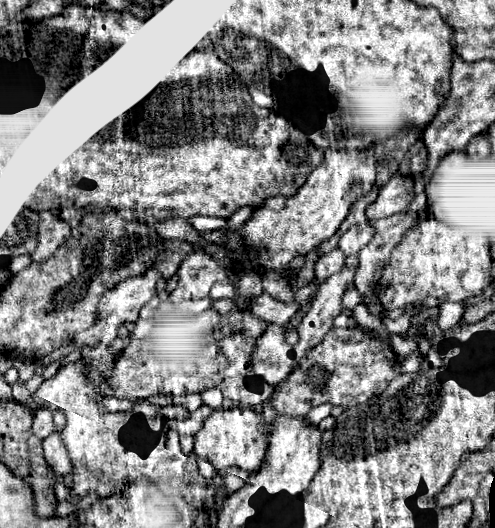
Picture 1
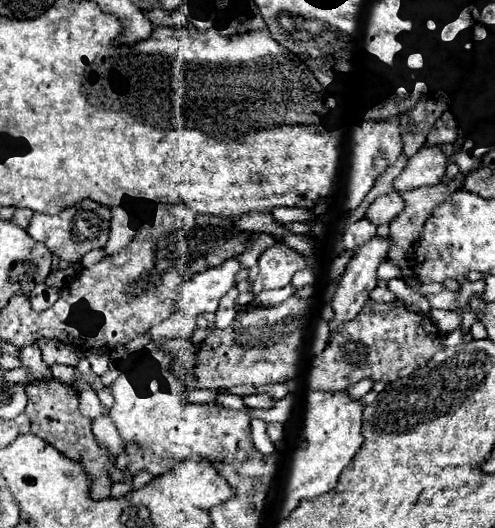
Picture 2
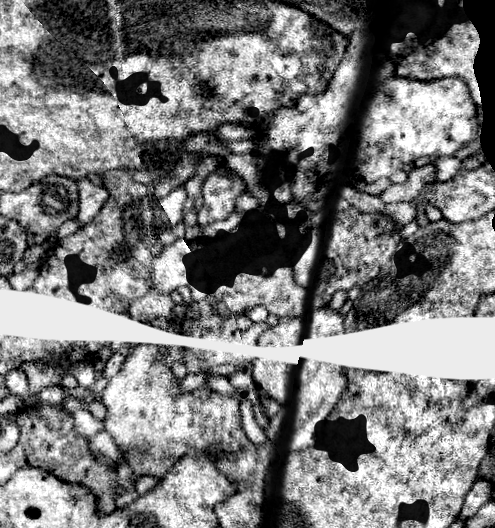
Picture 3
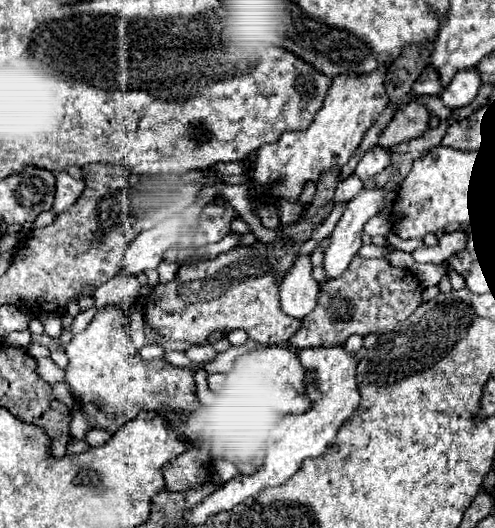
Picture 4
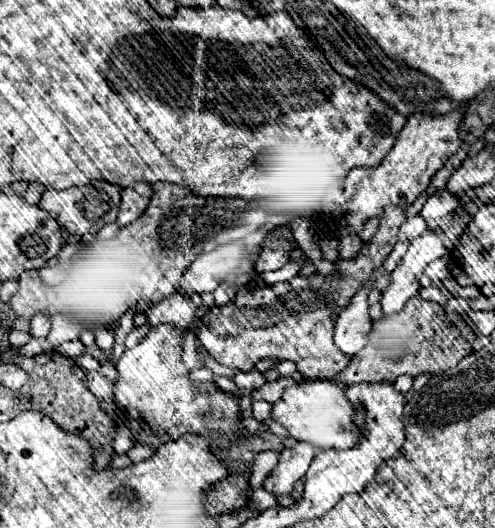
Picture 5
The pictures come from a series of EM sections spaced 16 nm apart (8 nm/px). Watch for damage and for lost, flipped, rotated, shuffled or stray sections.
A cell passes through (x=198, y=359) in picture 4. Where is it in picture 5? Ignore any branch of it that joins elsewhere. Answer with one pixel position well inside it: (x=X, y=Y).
(x=254, y=380)

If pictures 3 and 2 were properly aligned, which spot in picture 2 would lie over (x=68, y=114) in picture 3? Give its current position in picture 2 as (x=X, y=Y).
(x=112, y=140)

